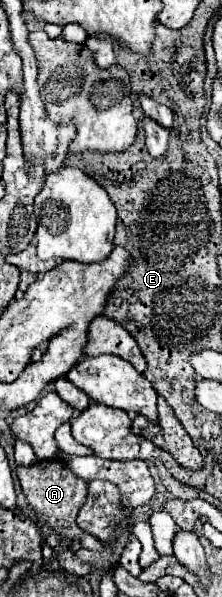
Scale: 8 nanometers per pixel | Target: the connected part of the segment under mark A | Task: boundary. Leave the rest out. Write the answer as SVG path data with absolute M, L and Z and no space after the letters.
M55 457L49 461L37 461L29 467L17 465L17 477L21 481L21 487L23 487L23 493L29 501L29 505L35 509L39 519L45 521L57 535L69 537L69 539L79 539L81 547L91 549L91 551L103 551L105 549L101 541L97 541L89 533L81 531L75 523L75 517L77 517L77 513L83 507L85 497L87 497L87 483L71 473L71 469L67 467L67 461L61 461Z

